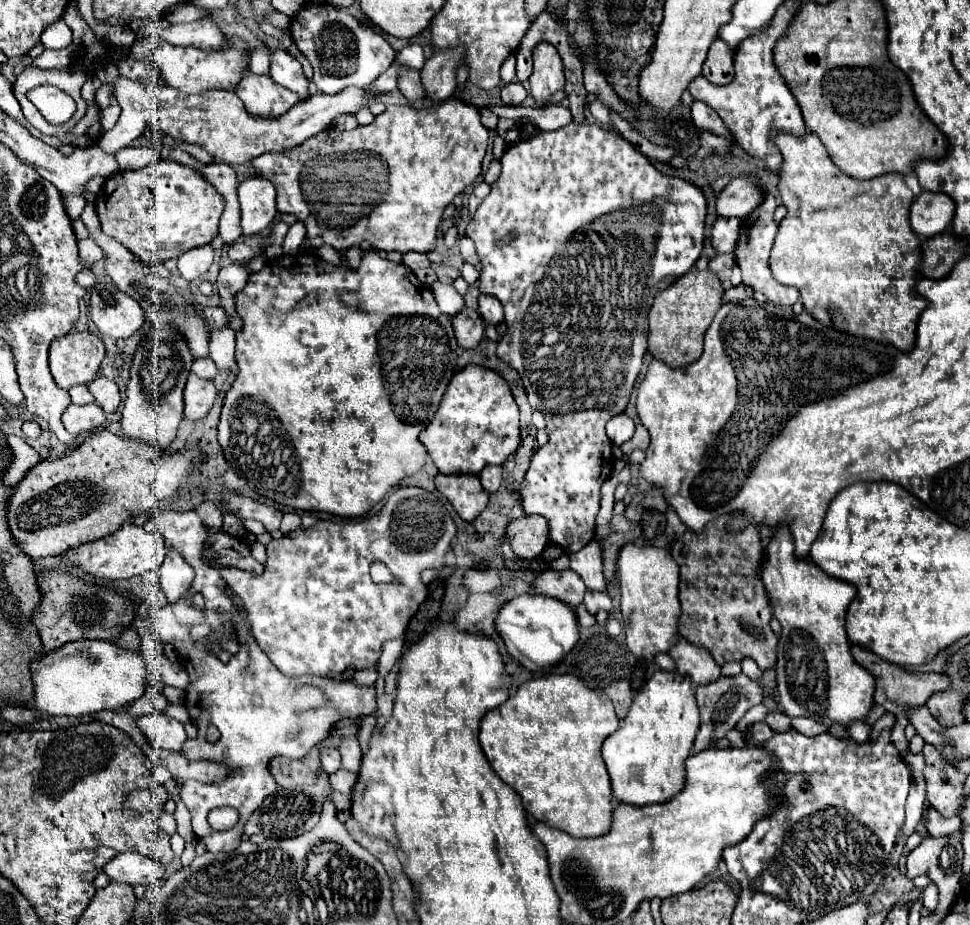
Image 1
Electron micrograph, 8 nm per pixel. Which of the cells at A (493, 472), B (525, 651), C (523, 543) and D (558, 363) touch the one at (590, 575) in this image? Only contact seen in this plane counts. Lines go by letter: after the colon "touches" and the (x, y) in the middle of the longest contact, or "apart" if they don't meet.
A: apart
B: apart
C: apart
D: touches (582, 546)

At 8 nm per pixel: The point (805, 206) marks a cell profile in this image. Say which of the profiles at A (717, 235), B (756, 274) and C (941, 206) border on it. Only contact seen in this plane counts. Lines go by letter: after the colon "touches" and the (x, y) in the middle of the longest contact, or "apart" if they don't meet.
A: apart
B: touches (771, 269)
C: touches (910, 222)

